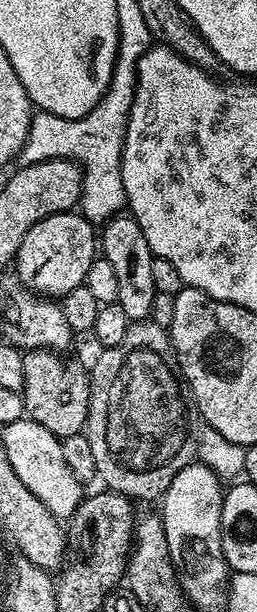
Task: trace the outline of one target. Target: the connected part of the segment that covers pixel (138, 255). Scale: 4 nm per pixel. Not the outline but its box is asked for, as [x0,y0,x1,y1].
[98,214,156,322]

